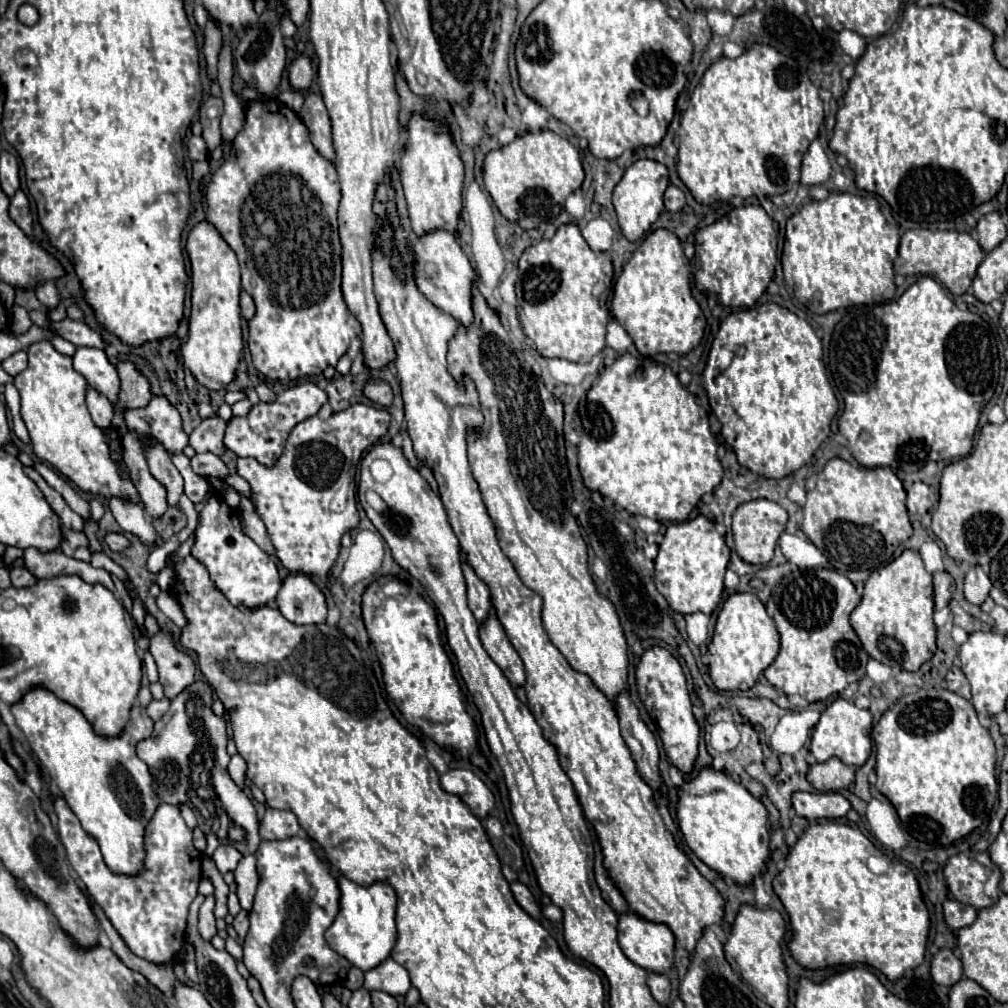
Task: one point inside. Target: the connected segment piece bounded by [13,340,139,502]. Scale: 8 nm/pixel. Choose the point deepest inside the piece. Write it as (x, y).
(62, 434)

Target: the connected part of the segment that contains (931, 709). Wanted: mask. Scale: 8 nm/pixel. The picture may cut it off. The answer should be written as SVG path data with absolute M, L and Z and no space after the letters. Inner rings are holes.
M919 688L915 694L901 696L873 728L877 748L875 786L895 806L903 828L919 842L947 846L989 820L997 800L999 784L995 778L995 744L987 728L977 720L973 704L945 688Z

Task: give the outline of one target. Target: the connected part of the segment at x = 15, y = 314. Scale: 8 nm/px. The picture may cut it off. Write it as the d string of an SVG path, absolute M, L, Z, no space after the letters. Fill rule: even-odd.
M13 306L13 312L11 312L11 330L15 334L25 333L32 326L29 312L21 306Z

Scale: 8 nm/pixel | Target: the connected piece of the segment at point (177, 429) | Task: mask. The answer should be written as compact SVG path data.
M157 396L147 408L137 408L131 412L125 410L123 416L127 428L135 430L145 450L157 442L167 450L167 454L181 454L189 444L189 438L181 428L181 416L165 396Z

